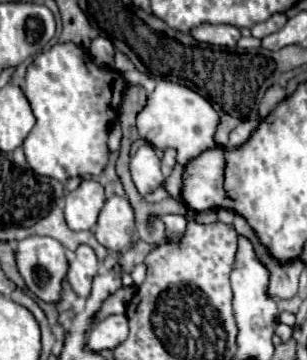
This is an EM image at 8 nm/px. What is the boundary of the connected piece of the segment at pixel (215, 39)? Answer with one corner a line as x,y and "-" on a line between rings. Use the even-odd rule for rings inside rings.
201,24
195,30
191,30
193,38
197,42
205,42
205,44
213,44
213,46
237,46
237,40
241,38
239,30
235,26
227,26
227,24

